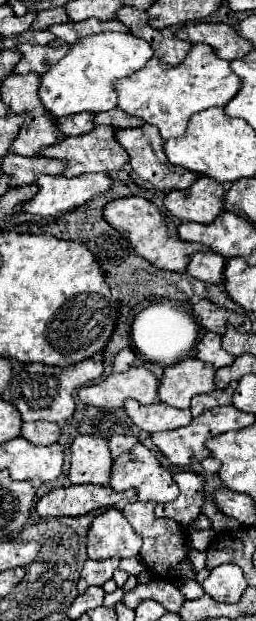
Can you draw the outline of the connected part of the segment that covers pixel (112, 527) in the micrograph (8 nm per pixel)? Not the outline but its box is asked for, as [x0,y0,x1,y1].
[87,508,141,560]

